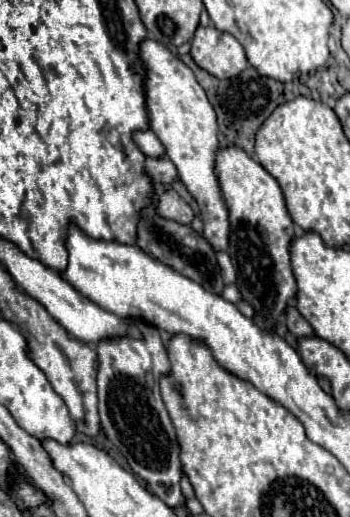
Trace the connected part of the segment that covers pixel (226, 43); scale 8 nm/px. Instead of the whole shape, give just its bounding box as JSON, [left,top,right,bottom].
[191,25,247,79]

